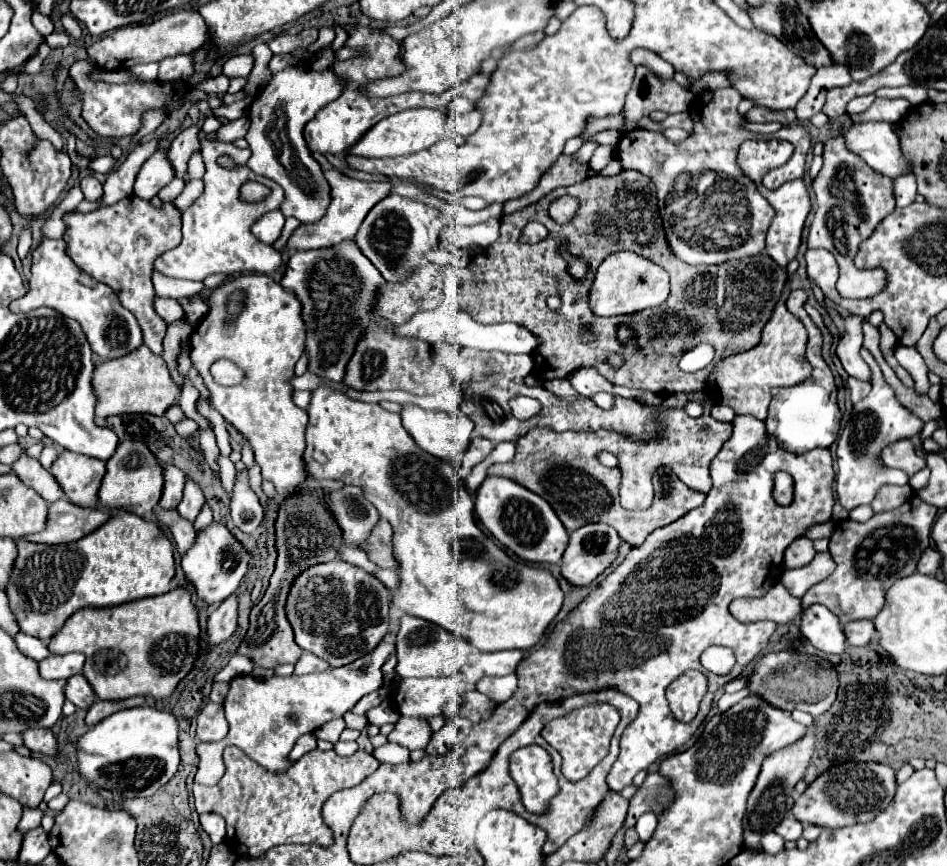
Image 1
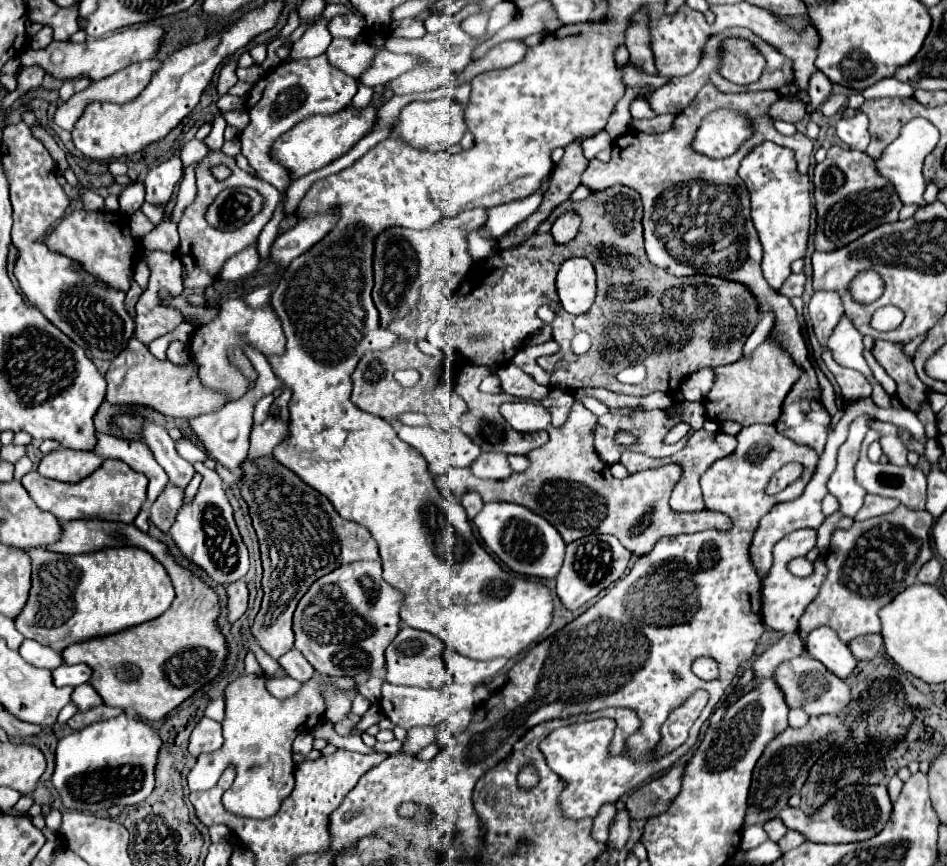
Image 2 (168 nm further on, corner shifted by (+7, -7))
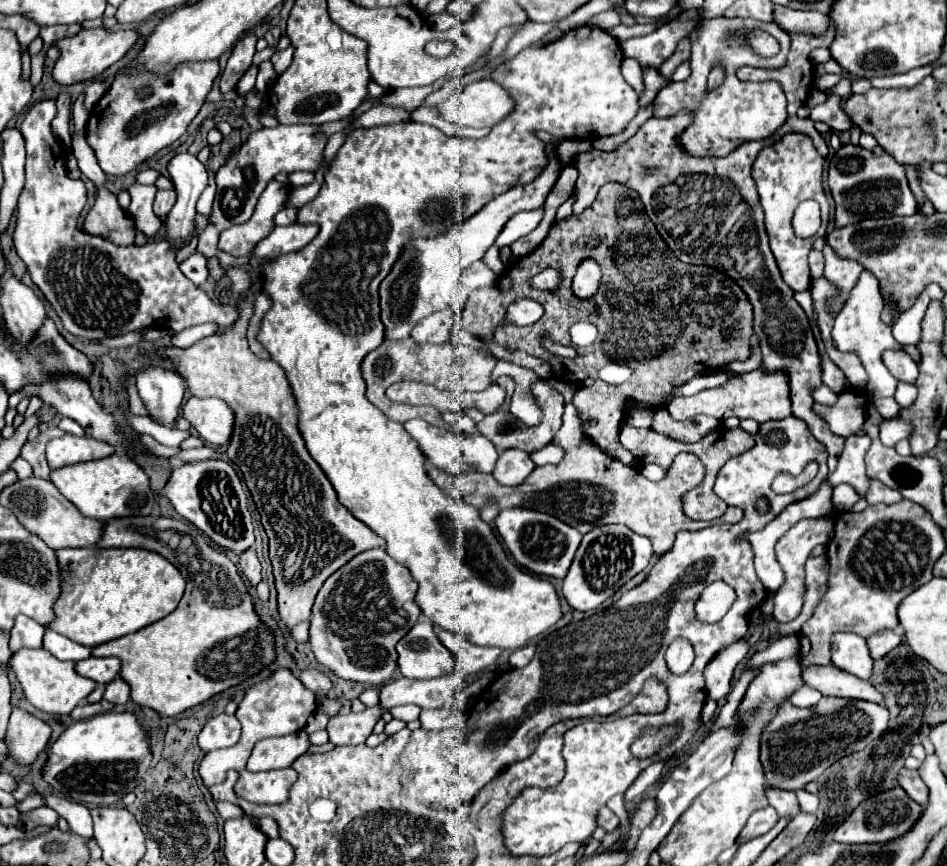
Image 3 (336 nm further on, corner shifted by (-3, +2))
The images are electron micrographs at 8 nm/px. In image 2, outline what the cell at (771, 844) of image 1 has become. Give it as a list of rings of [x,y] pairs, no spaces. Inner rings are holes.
[[[750,826],[742,832],[740,848],[742,850],[752,850],[752,848],[758,848],[764,840],[768,840],[768,834],[762,830],[762,826]]]

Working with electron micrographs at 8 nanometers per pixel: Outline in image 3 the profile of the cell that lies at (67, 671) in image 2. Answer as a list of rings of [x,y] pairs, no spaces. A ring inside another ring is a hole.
[[[90,657],[76,663],[76,671],[88,679],[94,679],[96,683],[110,683],[120,673],[120,659],[118,657]]]

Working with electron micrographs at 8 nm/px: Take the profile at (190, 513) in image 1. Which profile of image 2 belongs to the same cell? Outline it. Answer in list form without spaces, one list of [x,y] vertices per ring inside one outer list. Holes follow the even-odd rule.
[[[148,422],[148,424],[144,424],[144,438],[146,438],[148,448],[154,452],[156,462],[170,476],[170,482],[184,490],[188,486],[188,482],[192,480],[192,476],[196,474],[196,470],[192,468],[190,462],[186,462],[176,452],[176,444],[168,436],[168,432],[162,426],[158,426],[154,422]]]

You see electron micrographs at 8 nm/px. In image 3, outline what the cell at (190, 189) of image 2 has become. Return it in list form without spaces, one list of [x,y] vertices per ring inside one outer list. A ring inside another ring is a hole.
[[[54,101],[36,103],[28,111],[20,127],[26,139],[26,183],[18,197],[14,247],[18,257],[26,263],[32,281],[40,287],[48,303],[58,313],[64,329],[76,337],[96,341],[104,337],[124,335],[142,327],[168,327],[174,333],[180,333],[192,325],[214,321],[218,323],[220,333],[228,325],[232,325],[238,317],[236,307],[214,303],[200,287],[196,287],[186,275],[182,275],[176,263],[176,255],[174,251],[170,251],[170,245],[166,241],[118,247],[102,237],[92,237],[78,229],[78,217],[86,205],[86,187],[80,179],[70,179],[66,173],[66,153],[50,131],[54,115]]]

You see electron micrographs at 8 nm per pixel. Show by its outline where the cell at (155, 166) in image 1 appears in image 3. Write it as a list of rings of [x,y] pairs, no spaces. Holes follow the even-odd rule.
[[[134,183],[128,189],[128,193],[132,197],[128,215],[132,217],[134,227],[140,229],[146,237],[154,237],[158,233],[158,229],[162,227],[160,219],[152,213],[152,201],[154,201],[154,195],[156,195],[156,187]]]

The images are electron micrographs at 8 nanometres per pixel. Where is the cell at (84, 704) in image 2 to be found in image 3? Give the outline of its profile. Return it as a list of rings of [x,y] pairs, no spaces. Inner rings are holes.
[[[114,679],[114,683],[106,685],[104,699],[114,705],[124,705],[130,699],[130,685],[124,679]]]

